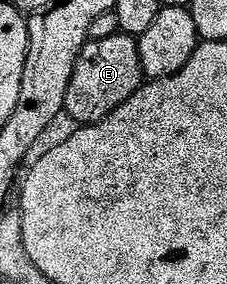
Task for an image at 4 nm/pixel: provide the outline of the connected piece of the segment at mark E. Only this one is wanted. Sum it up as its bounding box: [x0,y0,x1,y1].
[64,31,143,123]

